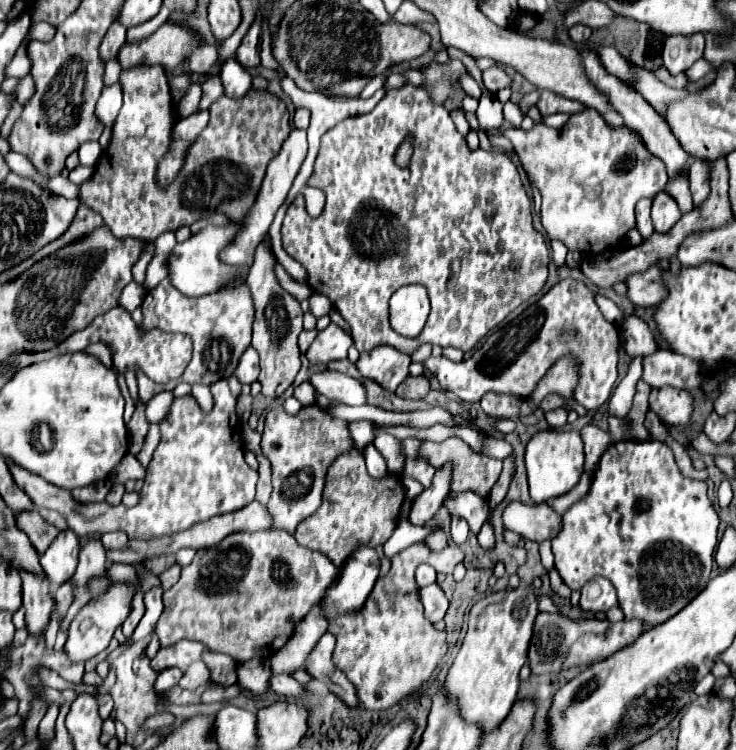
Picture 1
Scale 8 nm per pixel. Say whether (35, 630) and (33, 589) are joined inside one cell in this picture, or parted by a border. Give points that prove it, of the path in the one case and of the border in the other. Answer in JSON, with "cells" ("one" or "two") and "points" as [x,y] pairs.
{"cells":"one","points":[[36,625]]}

